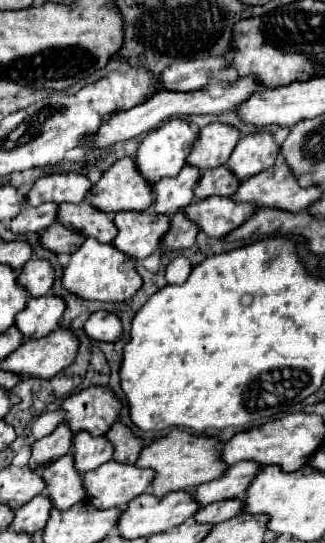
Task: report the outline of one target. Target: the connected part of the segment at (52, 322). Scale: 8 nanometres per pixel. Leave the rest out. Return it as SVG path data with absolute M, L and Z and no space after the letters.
M57 295L31 297L27 307L17 315L17 325L23 335L29 339L39 339L59 327L59 321L65 311L65 299Z

